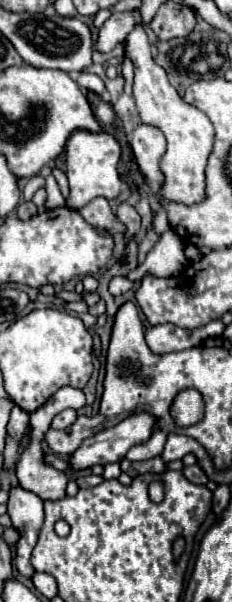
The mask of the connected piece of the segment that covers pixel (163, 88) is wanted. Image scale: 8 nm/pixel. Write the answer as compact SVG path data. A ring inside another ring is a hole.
M141 22L135 24L133 32L125 38L125 54L135 66L135 84L133 84L133 96L137 102L137 110L143 124L159 128L167 138L167 152L161 160L161 170L165 174L163 184L163 198L167 202L187 202L195 204L199 198L203 198L203 174L205 164L213 148L213 126L211 120L197 110L195 106L183 102L183 98L177 94L177 90L169 84L167 72L155 64L151 56L151 44L145 34L145 28Z

